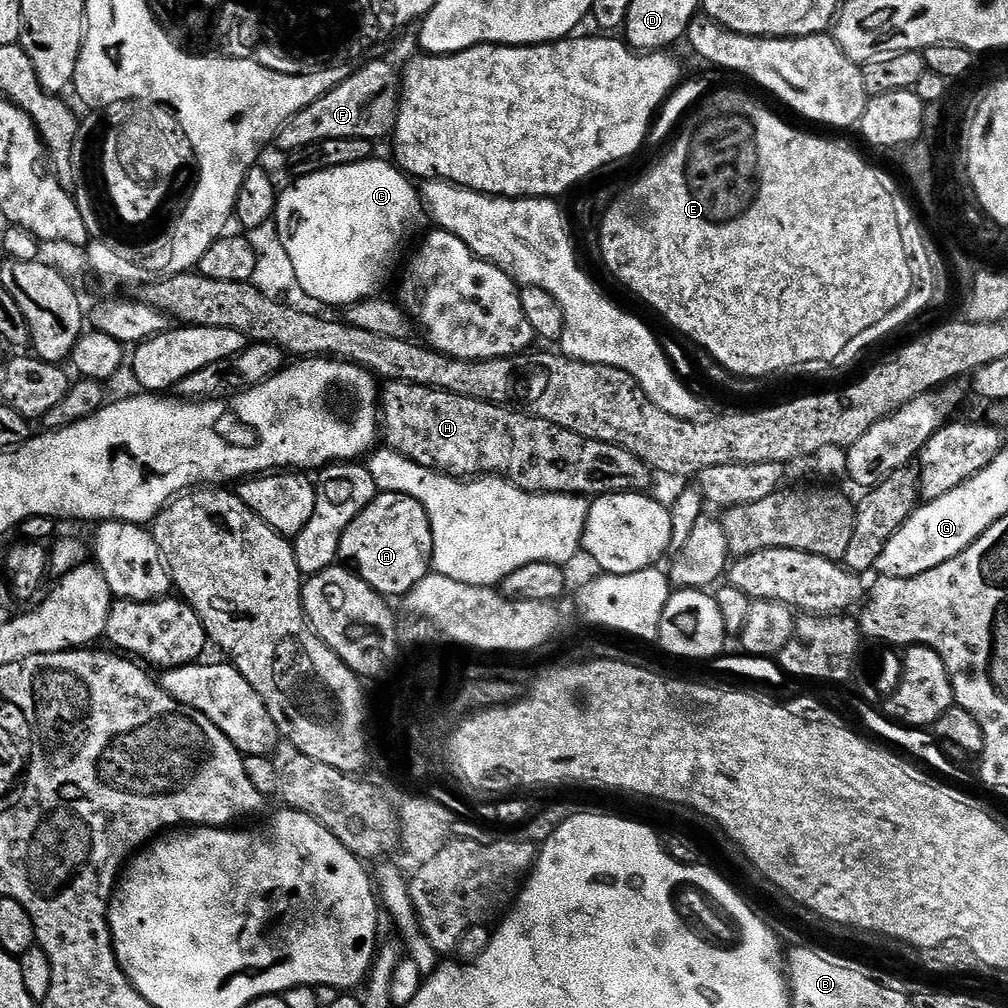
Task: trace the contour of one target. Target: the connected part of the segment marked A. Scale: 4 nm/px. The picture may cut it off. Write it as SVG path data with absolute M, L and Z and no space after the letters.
M381 492L346 526L341 536L339 559L345 565L351 566L356 575L381 596L404 598L415 584L430 572L431 546L431 526L428 525L428 516L423 506L414 498L403 496L402 493Z

